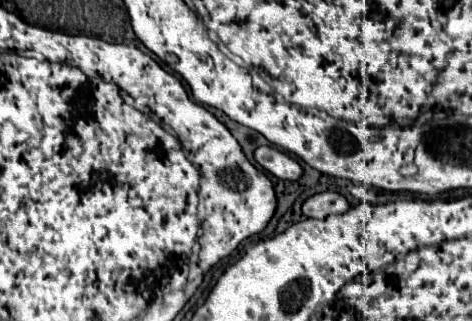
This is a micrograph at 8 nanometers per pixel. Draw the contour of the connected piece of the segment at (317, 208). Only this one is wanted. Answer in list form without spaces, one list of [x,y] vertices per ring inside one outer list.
[[[337,192],[315,194],[303,204],[303,214],[307,218],[327,218],[329,214],[343,214],[345,210],[349,210],[349,202]]]

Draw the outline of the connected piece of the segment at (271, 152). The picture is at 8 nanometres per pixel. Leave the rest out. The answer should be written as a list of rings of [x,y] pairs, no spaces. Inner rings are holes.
[[[261,146],[255,150],[255,160],[279,180],[299,180],[303,176],[303,168],[297,160],[287,156],[285,152],[269,146]]]

